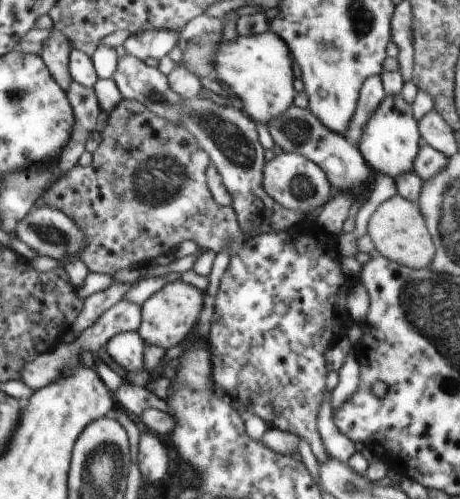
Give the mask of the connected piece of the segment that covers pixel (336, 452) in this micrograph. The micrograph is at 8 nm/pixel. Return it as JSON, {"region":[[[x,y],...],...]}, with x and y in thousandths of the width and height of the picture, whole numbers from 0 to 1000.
{"region":[[[717,784],[704,786],[702,804],[691,820],[691,836],[687,836],[693,876],[702,884],[702,896],[713,918],[754,930],[757,920],[774,906],[772,892],[748,872],[741,872],[741,866],[726,854],[722,830],[720,788]]]}

